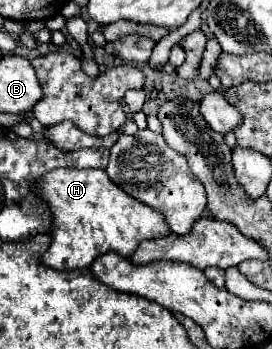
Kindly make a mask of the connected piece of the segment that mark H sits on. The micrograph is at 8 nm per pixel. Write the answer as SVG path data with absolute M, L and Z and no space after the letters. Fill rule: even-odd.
M58 168L36 182L34 192L48 202L54 216L52 244L42 258L42 262L54 270L70 272L76 268L90 268L92 262L106 252L130 258L142 240L170 234L162 214L120 190L110 182L104 170Z

